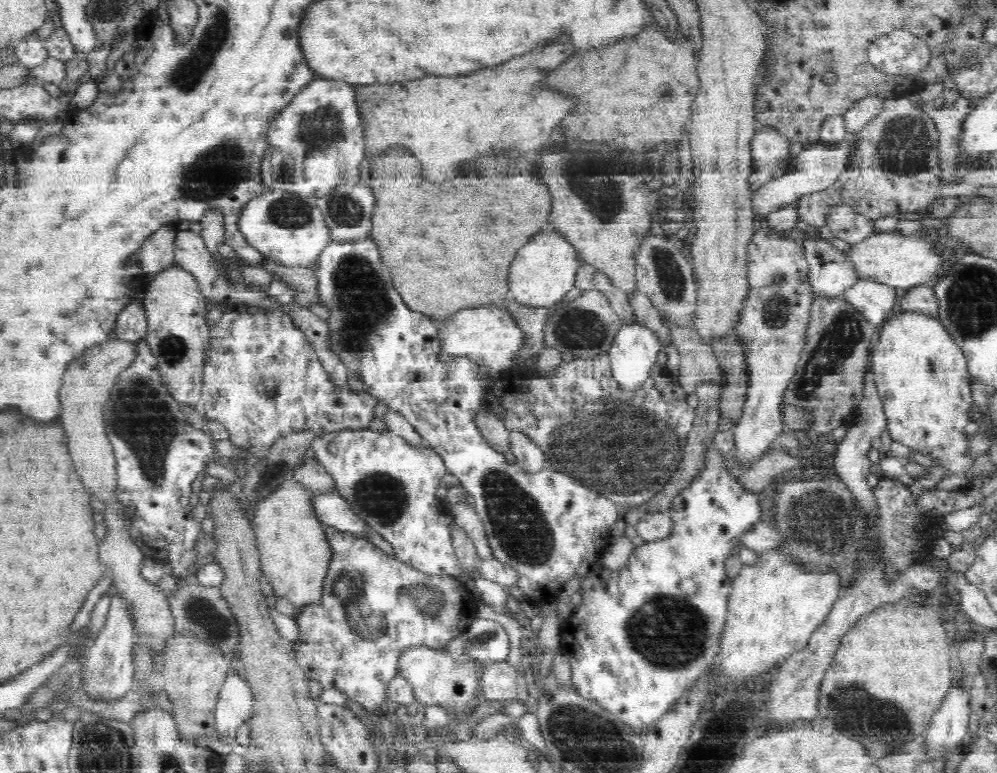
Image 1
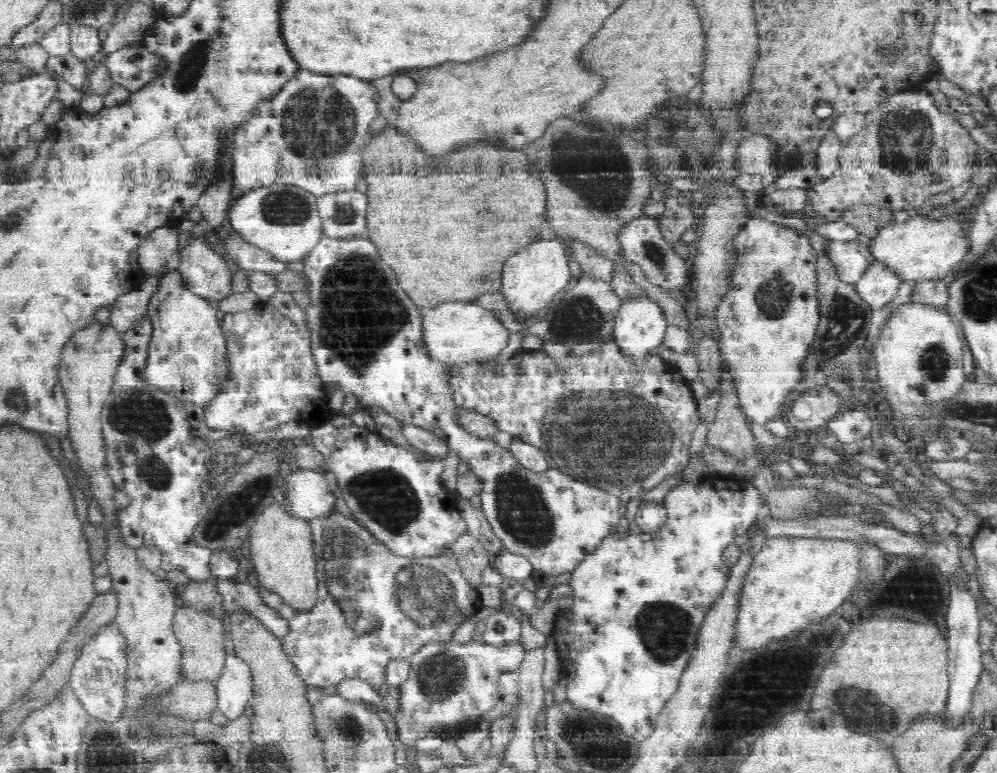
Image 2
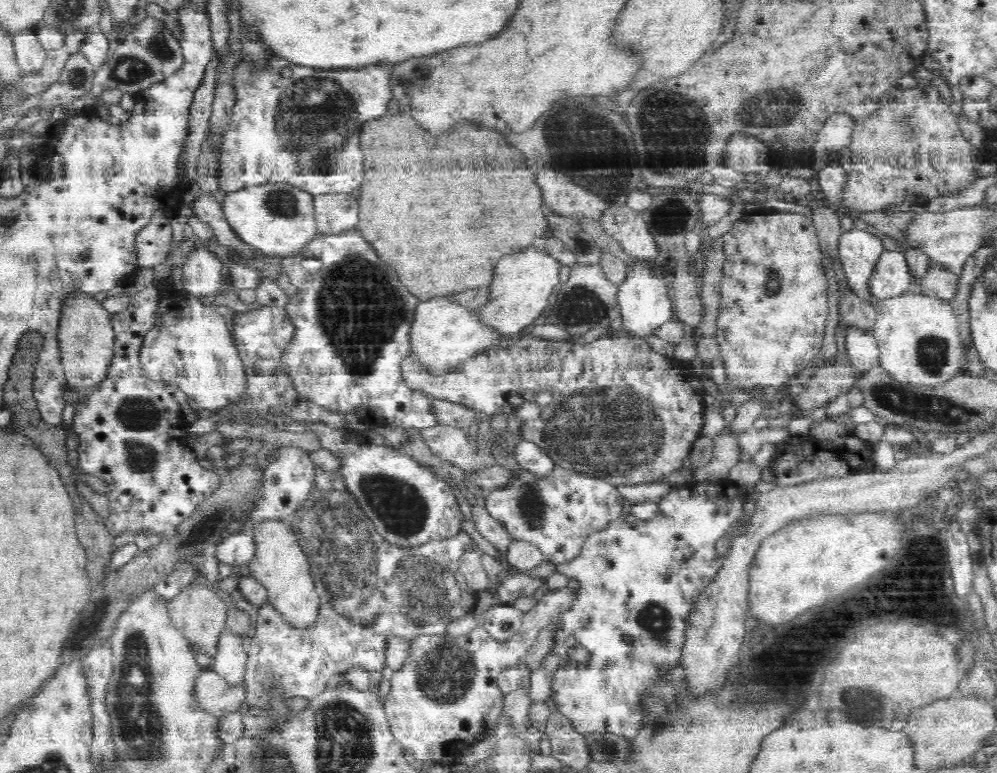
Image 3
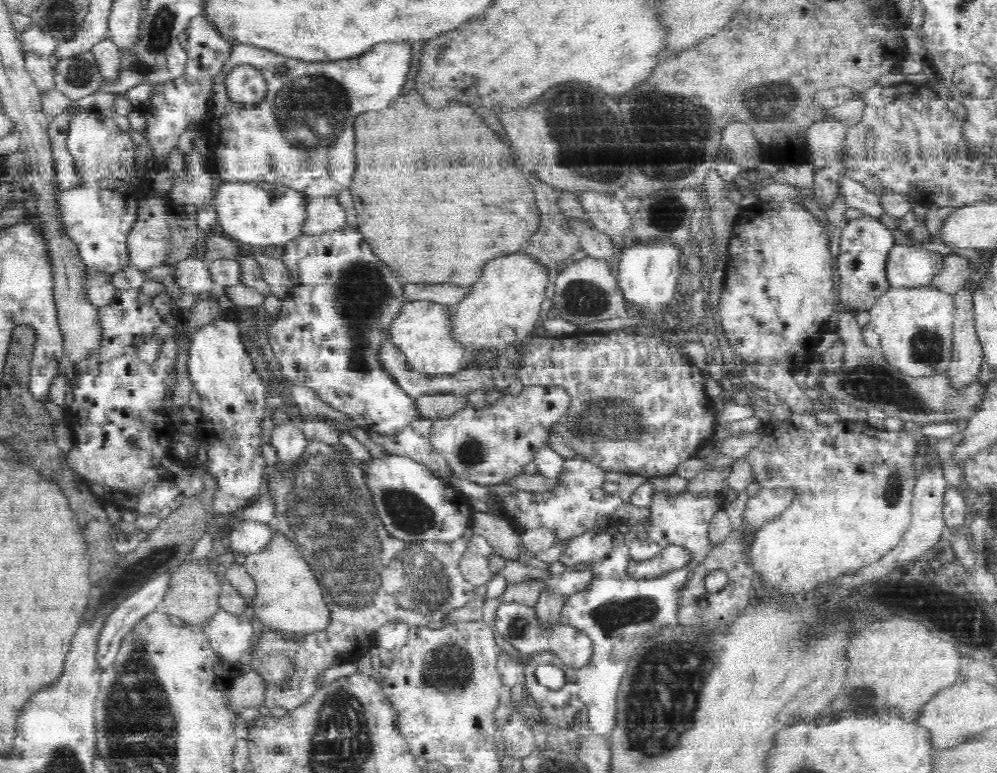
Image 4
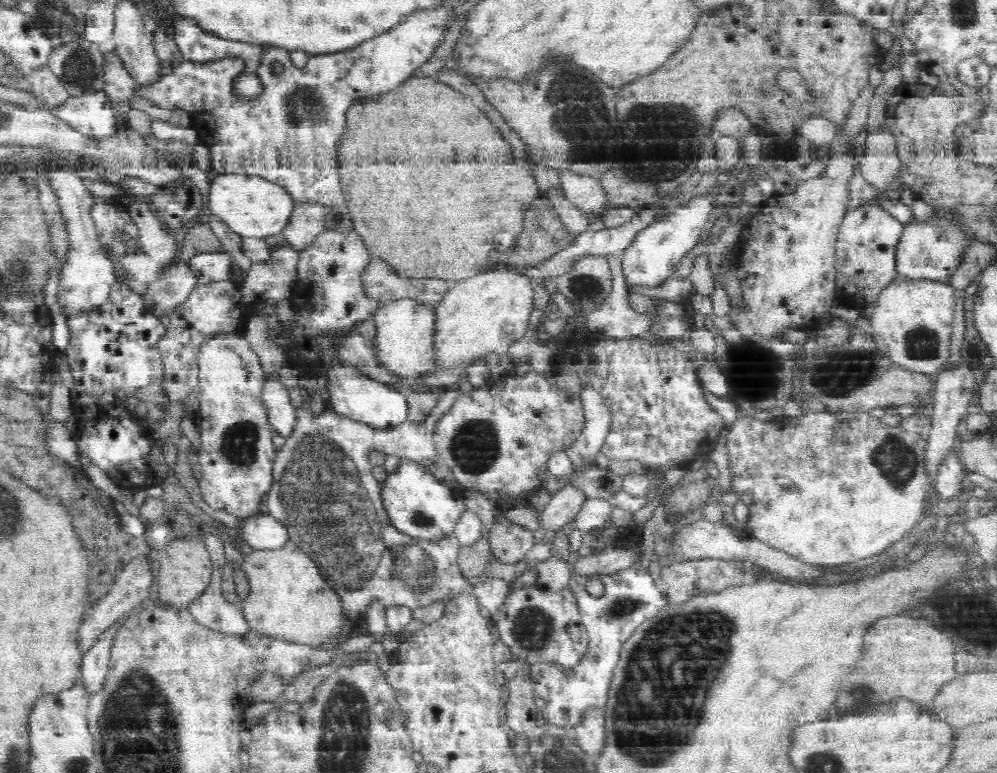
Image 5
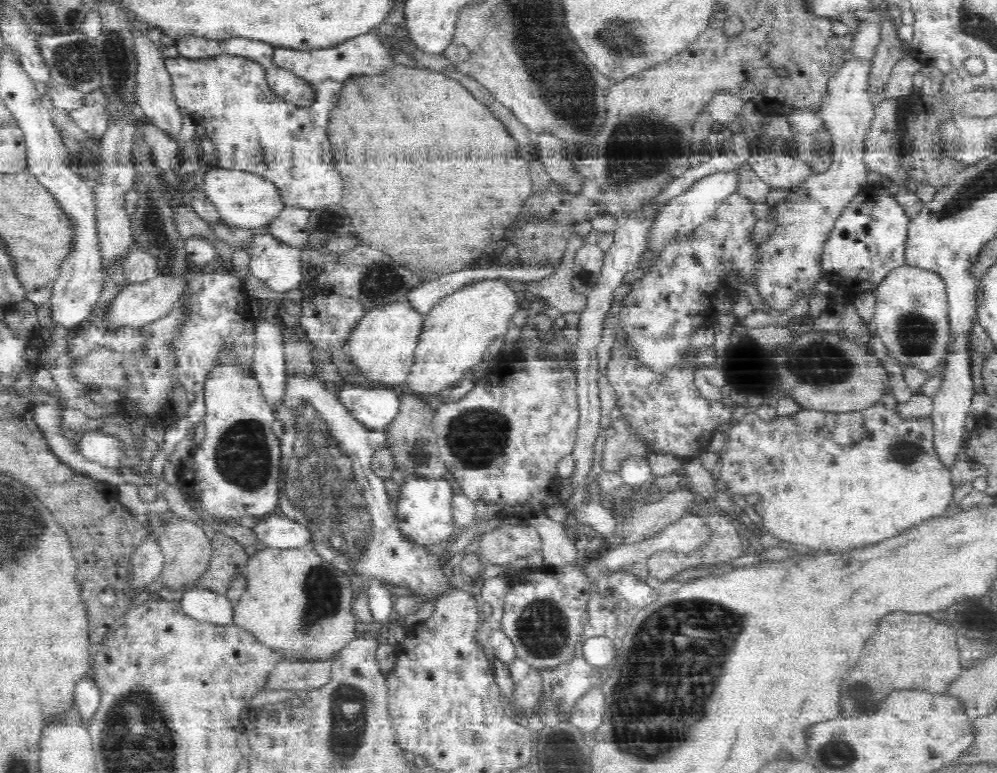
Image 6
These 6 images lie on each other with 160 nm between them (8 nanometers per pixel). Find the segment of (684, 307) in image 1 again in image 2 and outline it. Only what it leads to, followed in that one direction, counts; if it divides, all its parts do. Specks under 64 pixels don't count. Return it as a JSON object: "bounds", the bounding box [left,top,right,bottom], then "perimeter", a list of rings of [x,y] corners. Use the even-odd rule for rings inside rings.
{"bounds":[617,214,689,293],"perimeter":[[[644,214],[634,217],[617,231],[617,241],[623,256],[646,270],[654,284],[661,284],[666,290],[676,293],[680,286],[689,283],[686,282],[688,272],[685,260],[674,253],[670,243],[664,241],[653,217]]]}

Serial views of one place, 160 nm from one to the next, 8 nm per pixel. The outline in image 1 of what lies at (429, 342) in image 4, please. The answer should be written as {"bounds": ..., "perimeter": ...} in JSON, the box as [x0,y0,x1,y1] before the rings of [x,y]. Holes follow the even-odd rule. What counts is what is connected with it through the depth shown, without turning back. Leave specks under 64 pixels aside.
{"bounds":[436,304,522,376],"perimeter":[[[495,304],[461,307],[452,315],[436,321],[436,342],[441,352],[449,357],[466,357],[477,365],[488,366],[491,374],[497,376],[512,364],[510,360],[522,342],[522,331],[512,321],[510,314]]]}

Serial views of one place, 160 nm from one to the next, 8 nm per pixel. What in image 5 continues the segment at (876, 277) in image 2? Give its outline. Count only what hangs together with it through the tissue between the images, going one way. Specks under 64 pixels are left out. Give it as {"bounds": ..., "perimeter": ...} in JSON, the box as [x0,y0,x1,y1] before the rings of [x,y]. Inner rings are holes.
{"bounds":[897,204,977,282],"perimeter":[[[963,204],[932,206],[928,219],[918,219],[906,226],[897,246],[897,272],[908,278],[930,278],[950,282],[956,269],[963,263],[966,252],[977,241],[976,228],[968,224],[960,211]]]}

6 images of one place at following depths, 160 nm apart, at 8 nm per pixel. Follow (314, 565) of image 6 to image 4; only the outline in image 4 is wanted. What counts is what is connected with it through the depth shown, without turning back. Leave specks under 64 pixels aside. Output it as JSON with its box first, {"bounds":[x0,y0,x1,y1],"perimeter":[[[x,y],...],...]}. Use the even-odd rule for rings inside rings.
{"bounds":[240,533,331,638],"perimeter":[[[276,533],[270,544],[259,553],[248,553],[240,557],[248,574],[252,577],[256,592],[252,598],[252,616],[264,628],[285,638],[311,637],[327,628],[331,623],[331,609],[326,601],[323,587],[315,577],[311,566],[305,561],[290,540]]]}

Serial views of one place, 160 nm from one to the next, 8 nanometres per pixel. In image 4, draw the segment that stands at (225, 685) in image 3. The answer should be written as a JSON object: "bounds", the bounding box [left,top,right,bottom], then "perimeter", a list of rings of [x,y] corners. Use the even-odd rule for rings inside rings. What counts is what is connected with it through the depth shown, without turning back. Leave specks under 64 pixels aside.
{"bounds":[229,670,268,713],"perimeter":[[[251,670],[243,673],[229,690],[232,707],[239,713],[248,707],[257,709],[266,702],[268,687],[264,676]]]}

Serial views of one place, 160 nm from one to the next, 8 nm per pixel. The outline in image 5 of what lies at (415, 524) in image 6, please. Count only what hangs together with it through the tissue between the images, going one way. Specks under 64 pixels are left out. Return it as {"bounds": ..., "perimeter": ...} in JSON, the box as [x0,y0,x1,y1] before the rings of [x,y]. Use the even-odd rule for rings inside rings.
{"bounds":[382,463,465,543],"perimeter":[[[401,463],[395,473],[387,476],[382,484],[383,503],[392,524],[400,532],[413,537],[418,543],[438,541],[450,536],[455,529],[456,520],[465,505],[457,492],[444,486],[432,473],[424,470],[418,463]]]}

